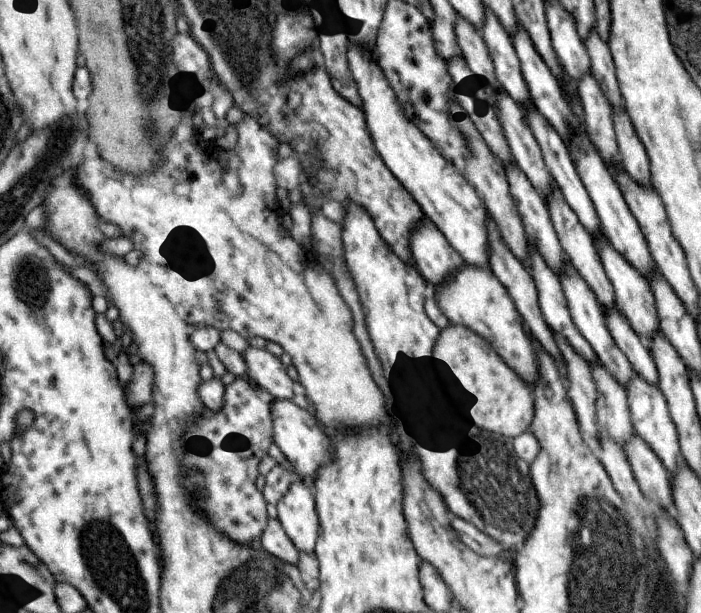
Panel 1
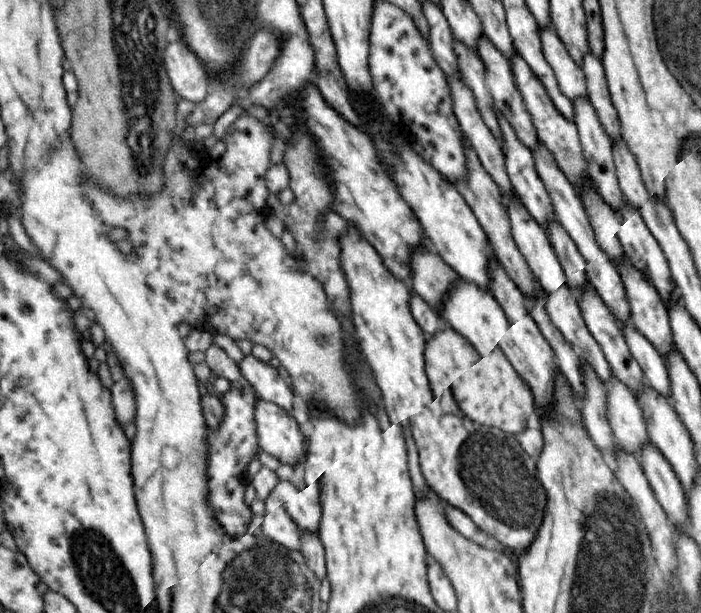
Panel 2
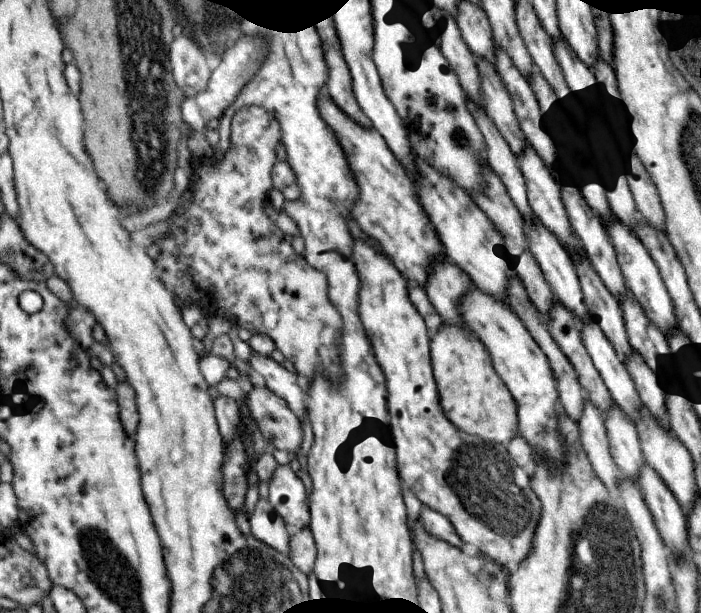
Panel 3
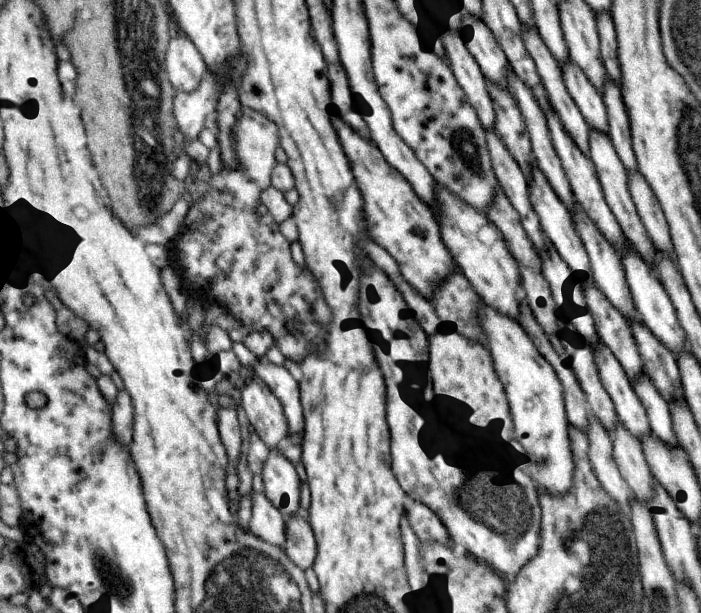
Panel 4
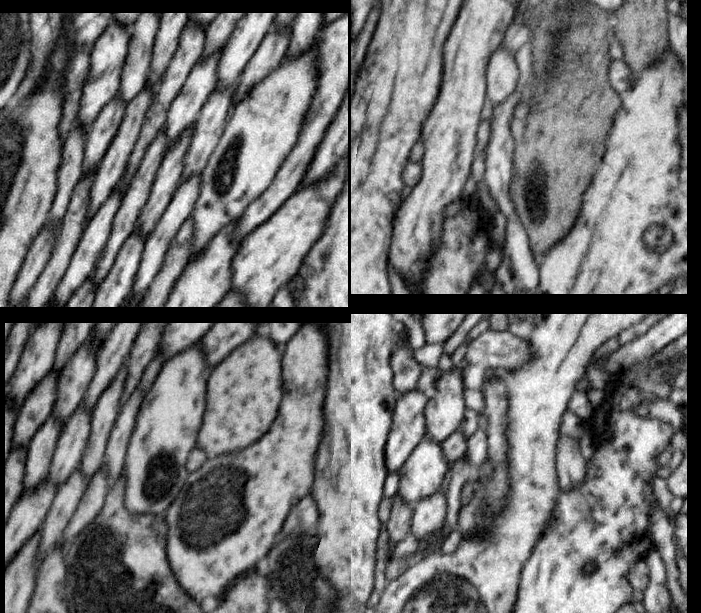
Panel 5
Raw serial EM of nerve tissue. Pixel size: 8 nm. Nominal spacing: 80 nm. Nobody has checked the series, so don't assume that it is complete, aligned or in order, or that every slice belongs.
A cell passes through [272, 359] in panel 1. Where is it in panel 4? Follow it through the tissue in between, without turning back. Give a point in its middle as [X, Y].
[285, 386]

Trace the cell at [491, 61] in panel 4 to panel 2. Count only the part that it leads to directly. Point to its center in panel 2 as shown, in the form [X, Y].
[462, 19]

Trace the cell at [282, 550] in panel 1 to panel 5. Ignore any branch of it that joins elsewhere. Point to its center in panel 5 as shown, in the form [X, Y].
[426, 517]

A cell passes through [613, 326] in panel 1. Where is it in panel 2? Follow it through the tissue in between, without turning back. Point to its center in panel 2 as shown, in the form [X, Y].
[652, 363]

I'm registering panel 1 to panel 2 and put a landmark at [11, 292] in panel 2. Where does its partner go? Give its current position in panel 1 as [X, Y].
[19, 285]

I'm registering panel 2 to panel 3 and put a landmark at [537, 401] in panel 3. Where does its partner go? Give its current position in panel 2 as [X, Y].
[545, 394]

